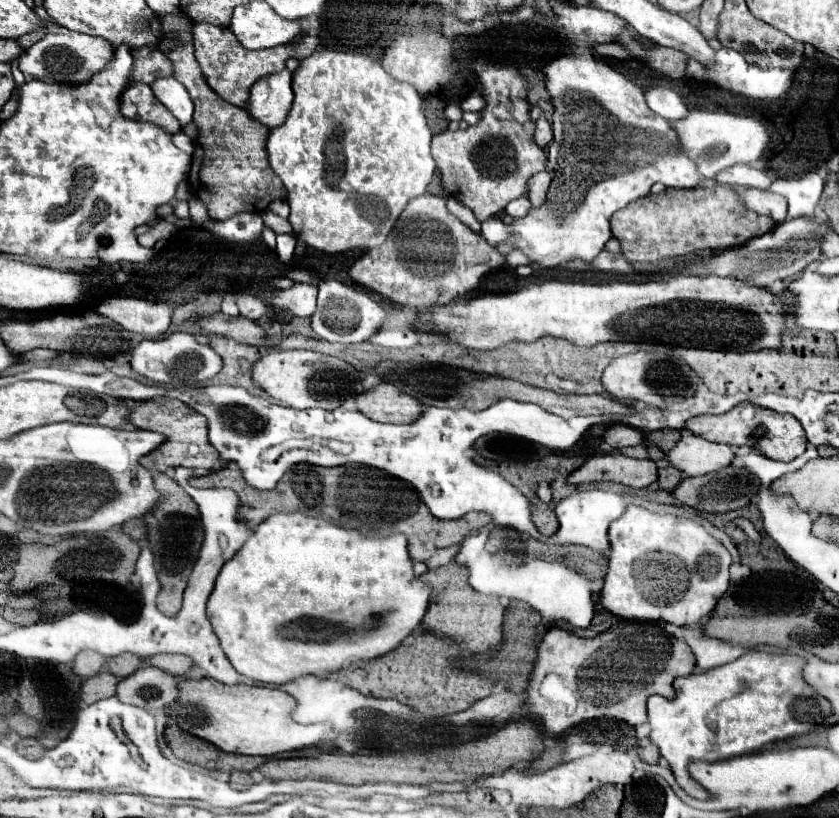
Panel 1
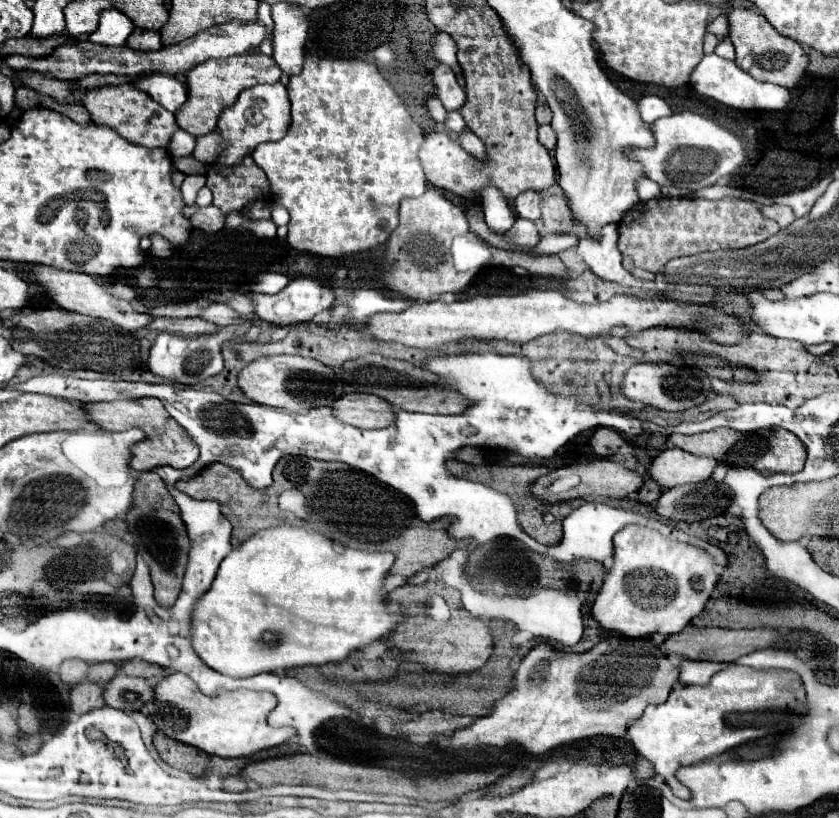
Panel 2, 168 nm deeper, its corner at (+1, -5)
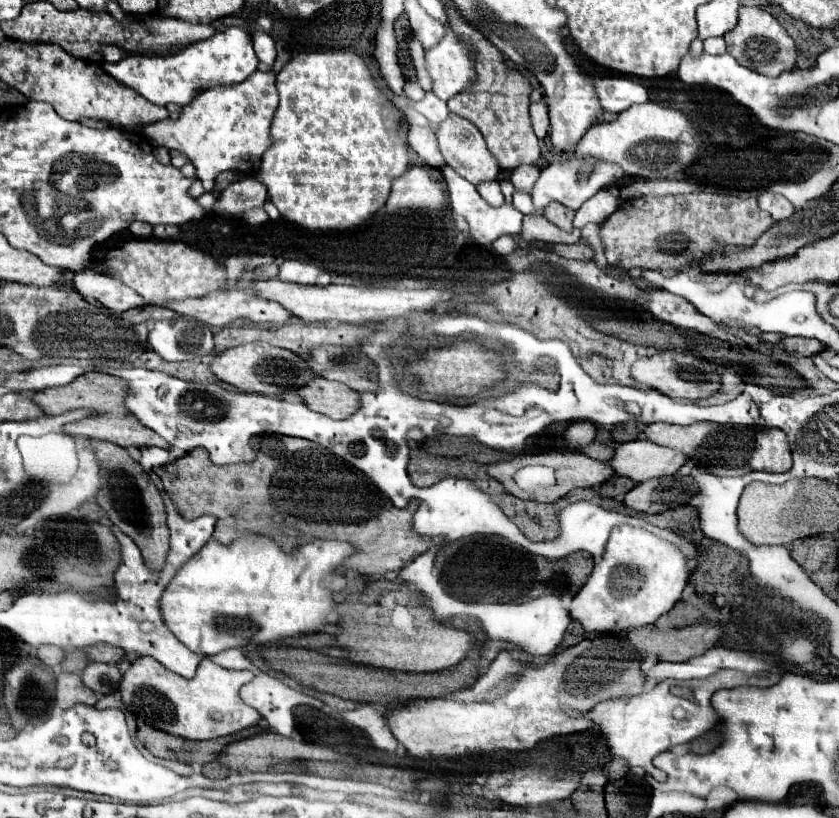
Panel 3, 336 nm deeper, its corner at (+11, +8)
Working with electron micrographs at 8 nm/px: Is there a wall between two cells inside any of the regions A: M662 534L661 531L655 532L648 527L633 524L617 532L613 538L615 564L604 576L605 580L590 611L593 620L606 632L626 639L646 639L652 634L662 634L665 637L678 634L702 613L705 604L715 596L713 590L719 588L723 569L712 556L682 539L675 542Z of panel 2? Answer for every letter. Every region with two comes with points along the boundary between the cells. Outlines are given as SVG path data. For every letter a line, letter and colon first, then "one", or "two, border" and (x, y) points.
A: one

